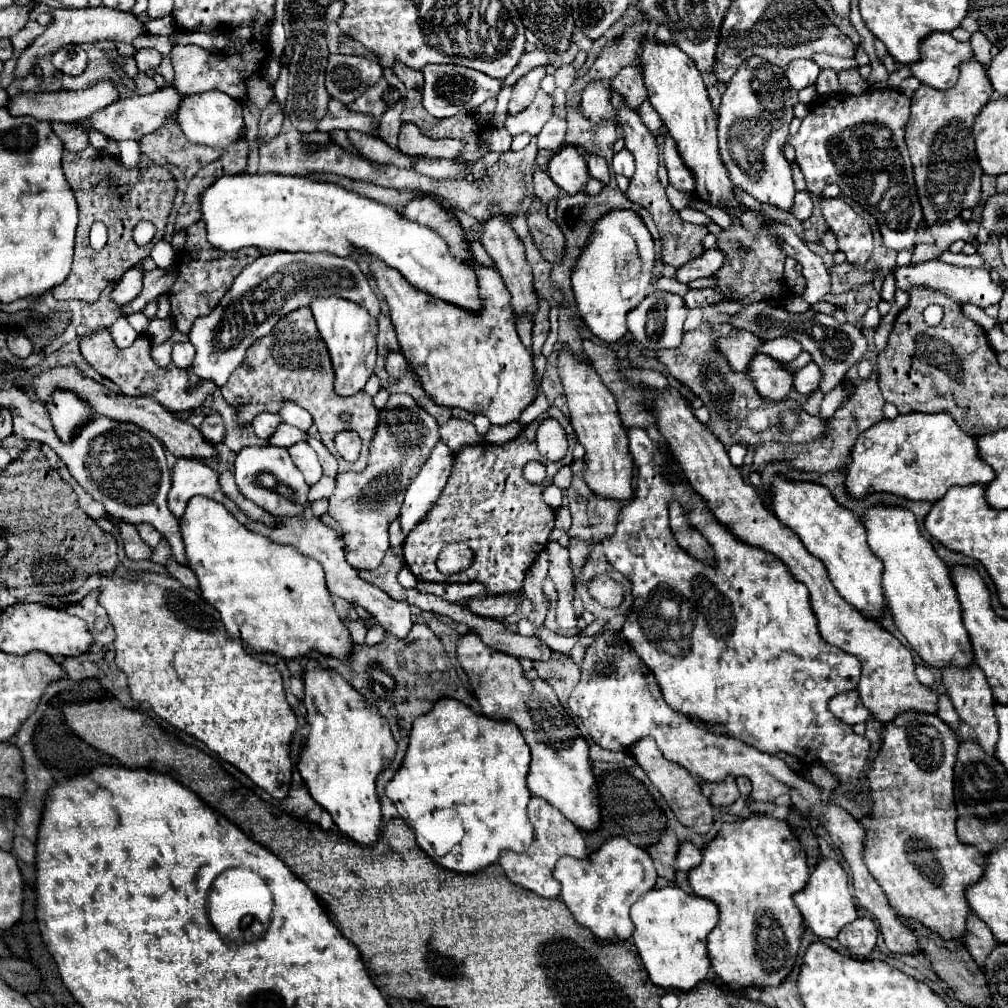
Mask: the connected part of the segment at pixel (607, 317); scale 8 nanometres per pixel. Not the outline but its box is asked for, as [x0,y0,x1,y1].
[570,208,656,342]

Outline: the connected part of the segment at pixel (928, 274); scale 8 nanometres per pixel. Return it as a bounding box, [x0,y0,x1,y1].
[894,260,1004,308]

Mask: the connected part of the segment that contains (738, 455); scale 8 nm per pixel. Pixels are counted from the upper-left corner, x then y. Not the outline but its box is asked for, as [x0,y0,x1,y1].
[728,444,746,468]

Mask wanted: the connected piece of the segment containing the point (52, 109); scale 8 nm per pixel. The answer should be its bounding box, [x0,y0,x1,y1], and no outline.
[8,80,118,123]

